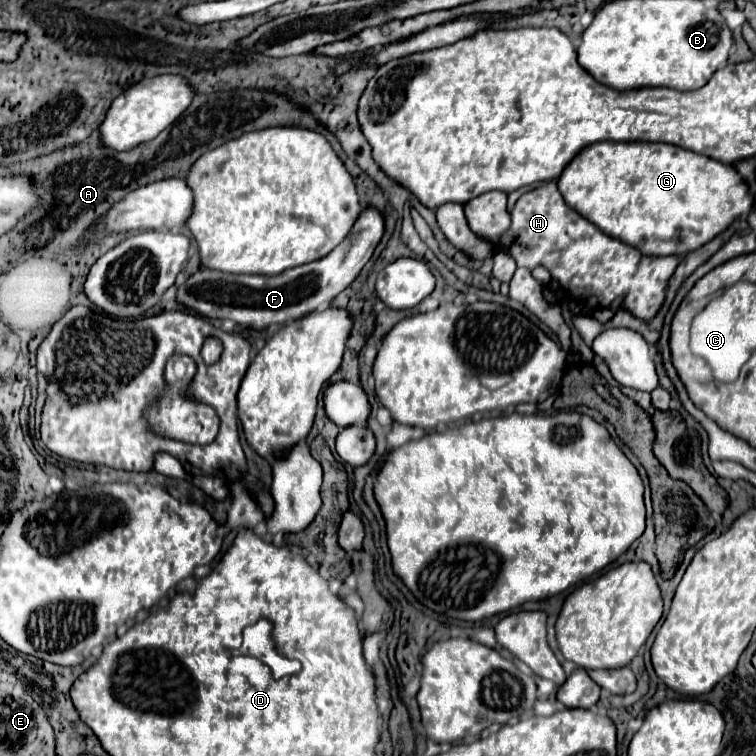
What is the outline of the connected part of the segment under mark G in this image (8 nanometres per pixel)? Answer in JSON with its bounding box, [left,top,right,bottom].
[558,141,752,255]

